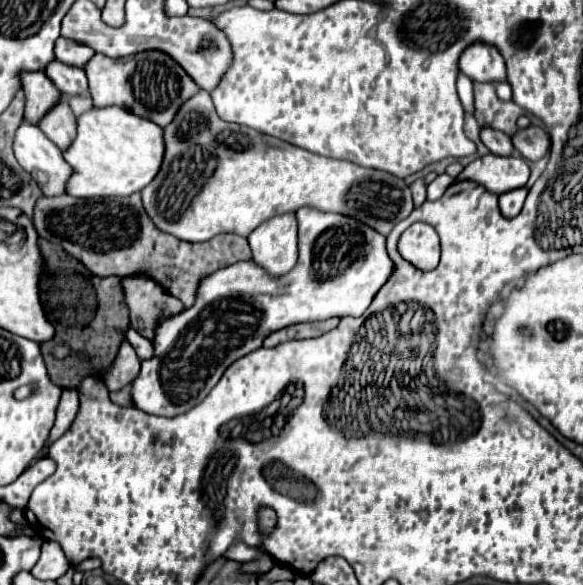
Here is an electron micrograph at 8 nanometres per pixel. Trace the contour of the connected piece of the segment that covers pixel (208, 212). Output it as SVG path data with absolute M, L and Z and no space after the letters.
M202 89L198 95L190 97L178 109L176 117L164 127L164 161L152 183L142 189L142 203L160 231L190 243L206 241L208 237L220 233L236 233L248 237L262 221L274 215L298 211L304 205L354 217L362 223L368 223L382 235L388 235L392 227L406 219L414 209L410 189L402 179L386 171L366 169L350 161L310 153L244 125L226 123L216 115L210 95Z

